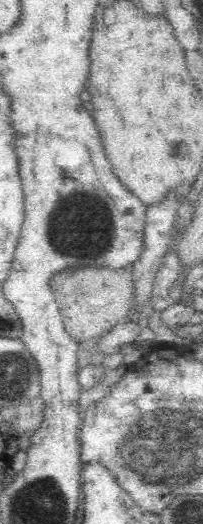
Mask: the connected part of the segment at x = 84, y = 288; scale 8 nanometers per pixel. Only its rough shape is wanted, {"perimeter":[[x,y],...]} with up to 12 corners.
{"perimeter":[[56,273],[65,335],[94,340],[128,315],[125,273]]}

